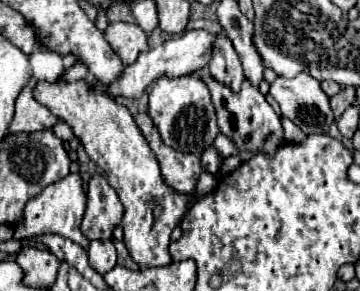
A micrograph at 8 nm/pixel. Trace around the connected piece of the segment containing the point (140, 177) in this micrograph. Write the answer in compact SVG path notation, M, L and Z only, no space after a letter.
M62 77L54 81L36 81L34 95L44 103L60 121L68 123L74 135L84 145L90 159L108 177L110 185L116 189L124 205L124 245L130 257L142 267L164 267L172 263L168 253L172 227L184 217L188 195L174 193L160 177L160 167L150 151L146 139L134 123L134 117L124 105L118 105L104 91L96 91L90 81L64 81Z

